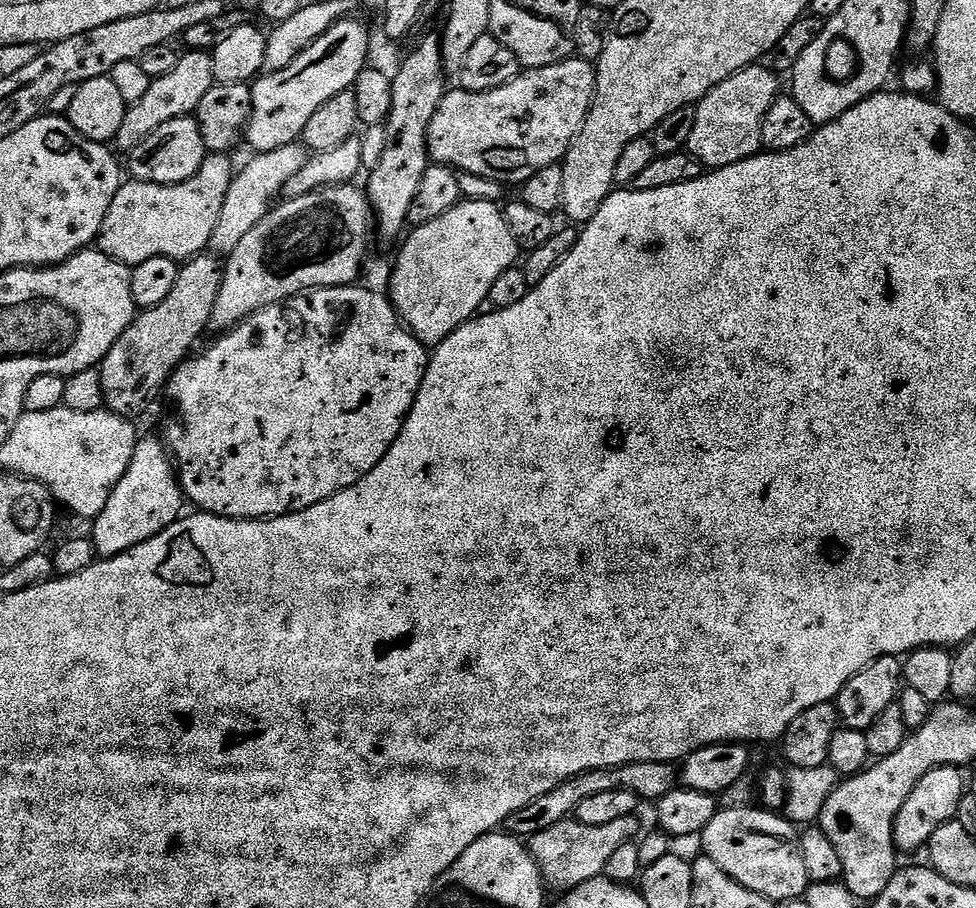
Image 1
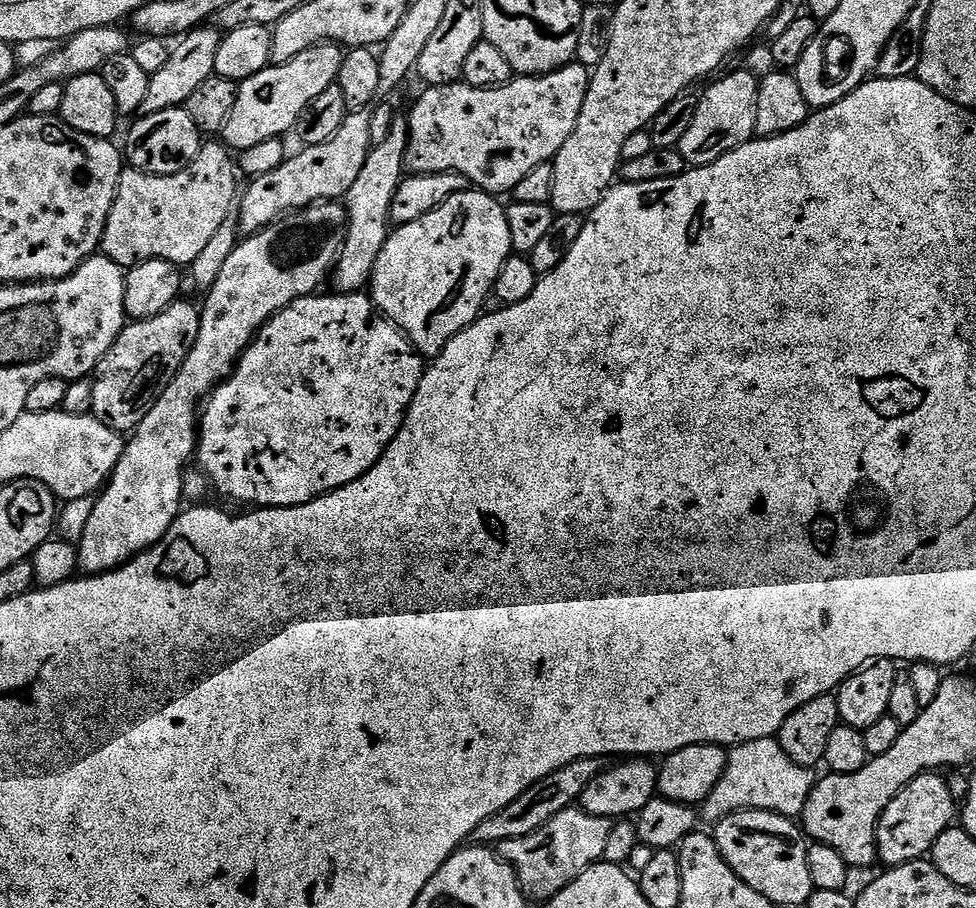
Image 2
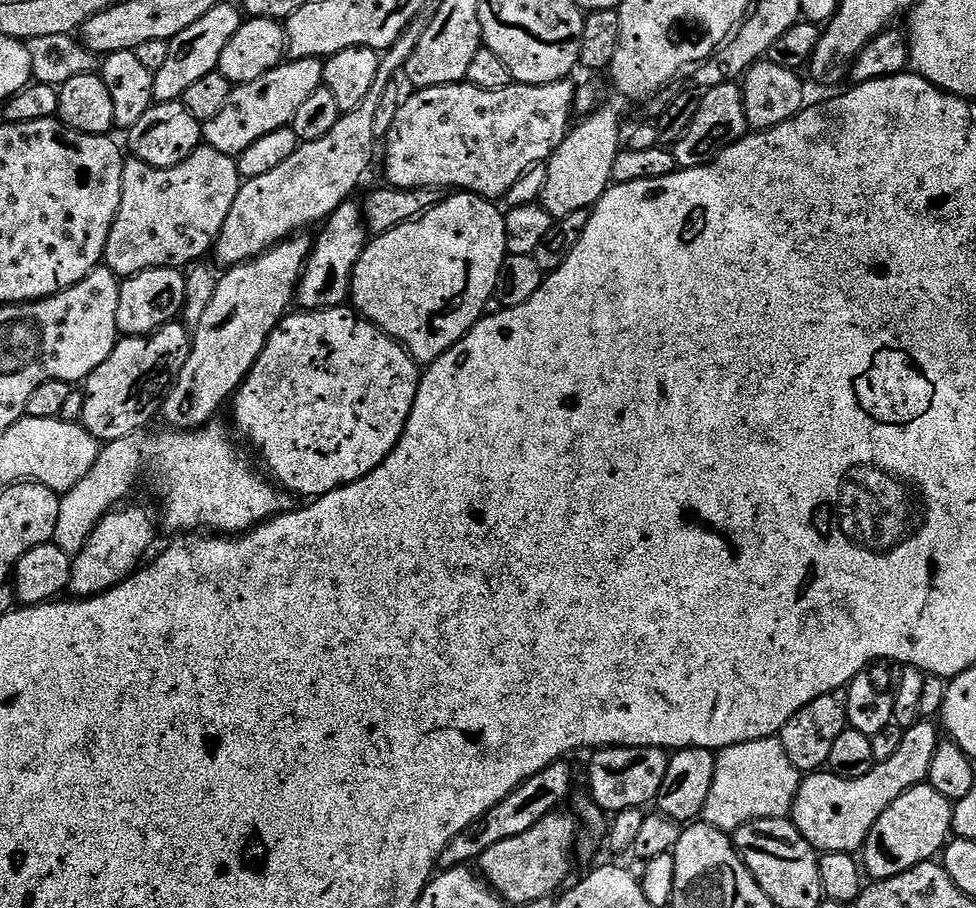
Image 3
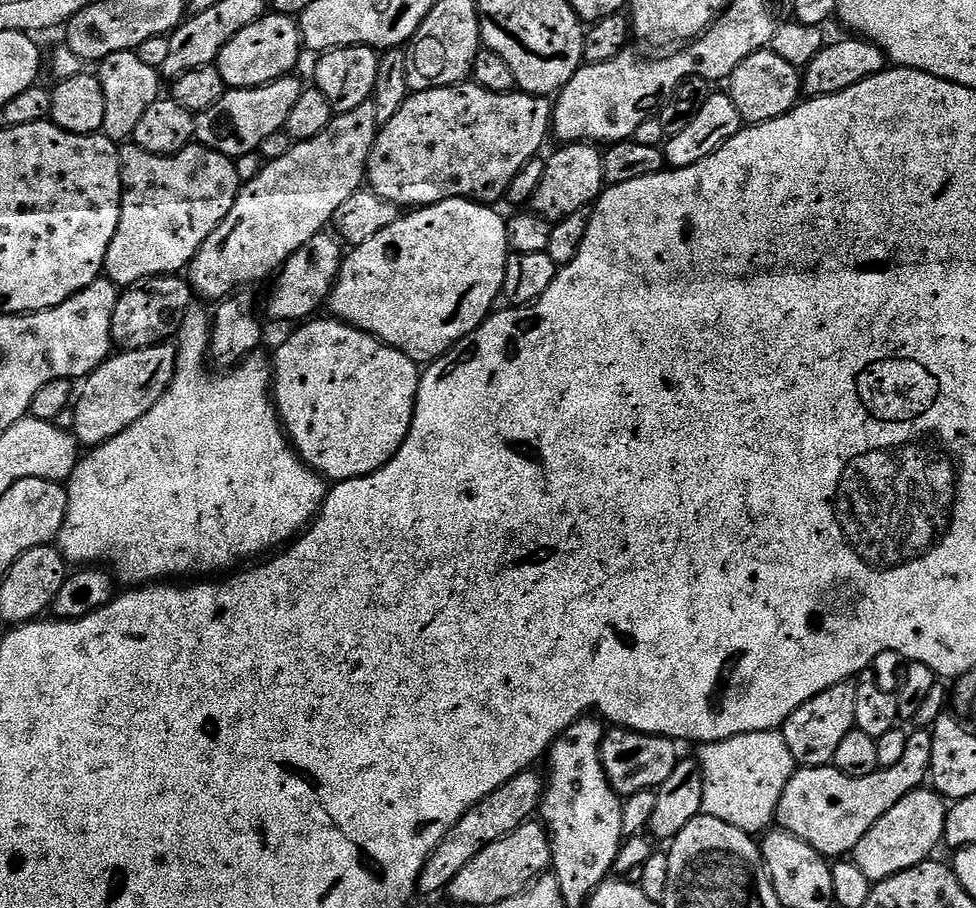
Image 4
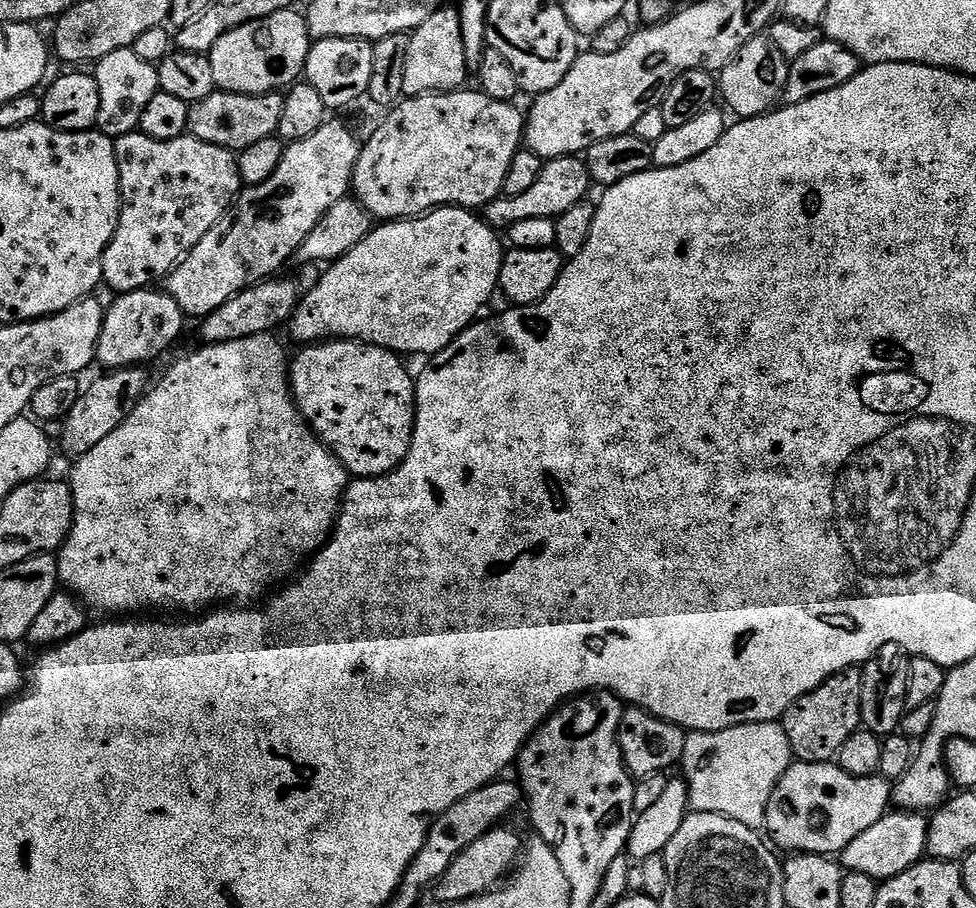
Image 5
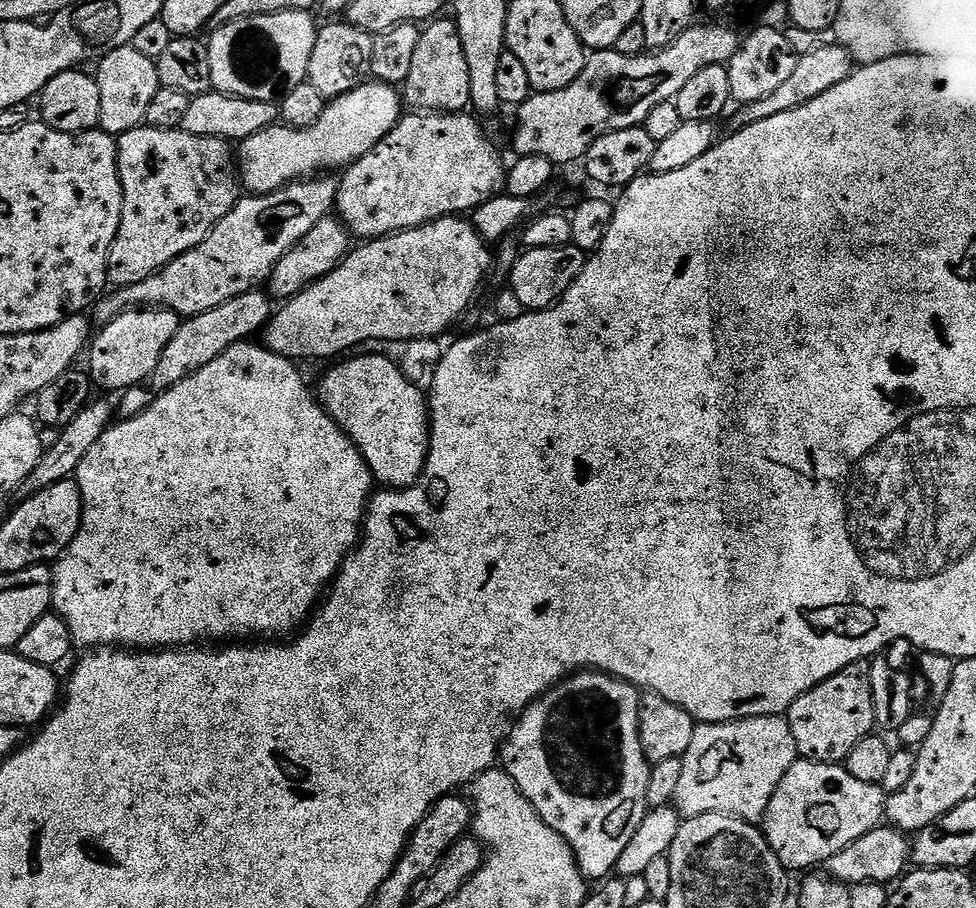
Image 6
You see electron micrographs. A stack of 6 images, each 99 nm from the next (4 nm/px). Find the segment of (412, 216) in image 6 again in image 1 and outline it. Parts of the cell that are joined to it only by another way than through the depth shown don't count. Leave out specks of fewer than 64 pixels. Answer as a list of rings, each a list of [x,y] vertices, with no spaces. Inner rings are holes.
[[[569,58],[560,60],[550,66],[541,68],[530,68],[521,71],[520,75],[515,76],[510,82],[498,86],[494,90],[485,92],[465,92],[463,90],[445,91],[444,100],[436,107],[436,113],[432,115],[432,120],[428,123],[428,155],[435,163],[446,164],[449,168],[460,168],[464,172],[469,172],[475,176],[481,176],[487,180],[496,180],[505,186],[519,186],[530,178],[530,174],[538,174],[538,170],[543,170],[551,164],[560,164],[565,154],[568,152],[572,139],[578,134],[578,130],[584,125],[584,119],[588,117],[588,111],[592,105],[592,99],[596,93],[596,69],[589,61],[579,58]]]

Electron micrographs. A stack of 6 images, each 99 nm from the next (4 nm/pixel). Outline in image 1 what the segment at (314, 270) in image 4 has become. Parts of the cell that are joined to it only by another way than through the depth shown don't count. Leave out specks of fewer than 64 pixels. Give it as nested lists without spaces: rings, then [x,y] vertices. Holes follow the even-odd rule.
[[[424,36],[416,44],[412,53],[403,57],[398,74],[392,80],[392,105],[384,124],[386,130],[386,150],[378,166],[368,173],[366,197],[374,217],[374,228],[384,240],[399,241],[409,227],[408,214],[414,194],[418,194],[418,185],[422,174],[430,166],[428,155],[428,123],[436,113],[436,107],[444,100],[446,65],[440,49],[440,36]]]

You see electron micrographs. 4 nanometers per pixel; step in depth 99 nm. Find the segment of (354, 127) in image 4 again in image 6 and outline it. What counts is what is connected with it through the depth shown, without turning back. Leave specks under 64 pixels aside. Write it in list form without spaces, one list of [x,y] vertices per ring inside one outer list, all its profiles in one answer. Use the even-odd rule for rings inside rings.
[[[297,178],[283,188],[261,196],[245,195],[210,230],[210,234],[194,250],[186,250],[174,262],[162,266],[150,278],[109,291],[94,305],[97,325],[109,324],[123,312],[145,308],[165,308],[181,318],[197,316],[222,302],[230,302],[238,294],[257,287],[259,280],[267,281],[272,268],[320,220],[333,211],[336,203],[337,181]]]

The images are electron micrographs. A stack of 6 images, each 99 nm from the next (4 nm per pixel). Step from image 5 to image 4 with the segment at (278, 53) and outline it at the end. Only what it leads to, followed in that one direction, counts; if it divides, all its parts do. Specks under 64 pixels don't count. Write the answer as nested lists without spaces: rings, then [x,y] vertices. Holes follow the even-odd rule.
[[[265,14],[258,22],[246,26],[226,46],[222,46],[220,57],[216,60],[216,69],[228,84],[229,89],[257,88],[269,84],[283,76],[291,76],[297,70],[296,63],[302,53],[300,25],[291,16]]]

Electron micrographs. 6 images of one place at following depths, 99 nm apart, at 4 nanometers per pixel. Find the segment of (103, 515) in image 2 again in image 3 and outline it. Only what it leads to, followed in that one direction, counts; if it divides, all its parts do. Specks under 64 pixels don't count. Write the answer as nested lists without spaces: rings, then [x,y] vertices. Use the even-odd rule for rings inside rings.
[[[293,235],[261,256],[229,267],[225,271],[228,273],[217,279],[210,306],[206,306],[202,322],[194,326],[190,358],[186,358],[182,374],[178,374],[164,398],[162,420],[164,416],[168,423],[165,425],[176,430],[195,430],[217,419],[220,404],[227,405],[235,397],[254,362],[258,362],[258,354],[262,354],[270,334],[293,307],[304,262],[312,253],[313,245],[312,236]],[[120,506],[111,512],[105,512],[98,526],[92,529],[90,538],[84,543],[80,553],[72,557],[70,582],[66,589],[69,597],[90,600],[93,596],[109,592],[145,563],[144,555],[151,550],[152,543],[156,540],[158,520],[144,508],[128,507]]]

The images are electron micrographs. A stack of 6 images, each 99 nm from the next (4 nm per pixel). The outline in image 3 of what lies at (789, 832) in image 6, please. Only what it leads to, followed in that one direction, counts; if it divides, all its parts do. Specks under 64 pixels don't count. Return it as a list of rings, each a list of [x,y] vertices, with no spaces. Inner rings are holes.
[[[921,722],[905,731],[902,746],[898,746],[898,751],[893,756],[877,762],[870,774],[862,778],[842,778],[827,770],[817,770],[805,775],[792,803],[792,823],[817,853],[859,853],[880,815],[906,790],[927,781],[937,745],[935,726],[932,722]]]

